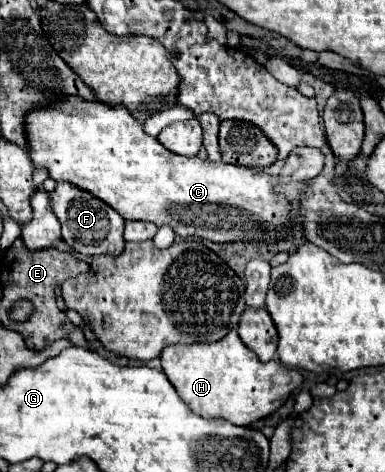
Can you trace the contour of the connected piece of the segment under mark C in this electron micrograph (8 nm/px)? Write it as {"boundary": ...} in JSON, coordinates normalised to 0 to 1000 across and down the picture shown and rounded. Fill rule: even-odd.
{"boundary":[[[161,208],[151,225],[88,233],[68,242],[68,292],[78,292],[73,326],[88,356],[119,356],[145,386],[177,386],[244,411],[291,436],[322,466],[374,466],[405,479],[442,479],[462,500],[514,500],[566,517],[613,508],[665,508],[686,500],[727,500],[743,483],[753,432],[717,403],[717,373],[696,373],[660,356],[597,352],[587,343],[545,343],[483,335],[431,318],[405,292],[384,288],[322,225],[275,225],[270,216],[223,216],[213,208]]]}

